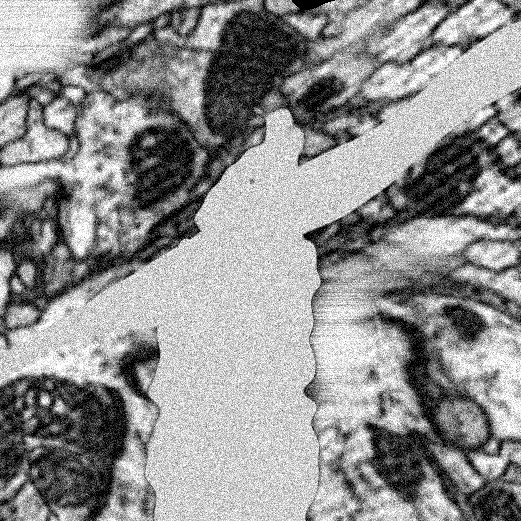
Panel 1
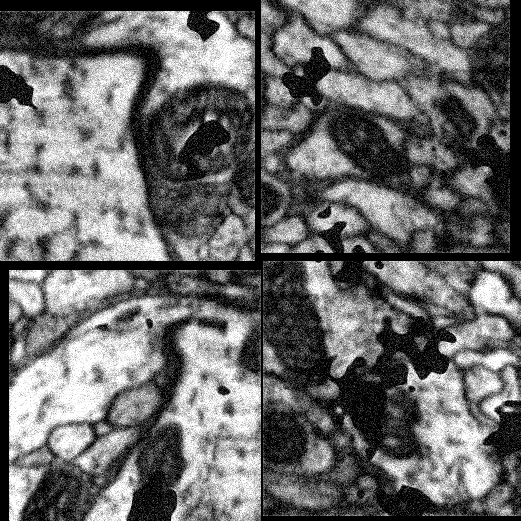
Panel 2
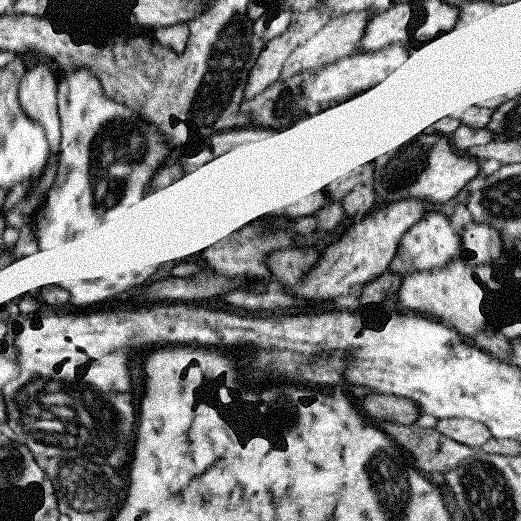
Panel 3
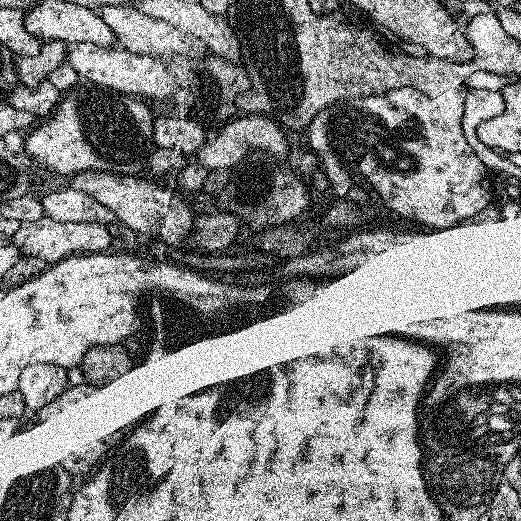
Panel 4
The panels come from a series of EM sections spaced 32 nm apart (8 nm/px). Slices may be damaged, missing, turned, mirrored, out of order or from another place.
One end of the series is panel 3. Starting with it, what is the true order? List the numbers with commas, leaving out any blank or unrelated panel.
3, 4, 2, 1

